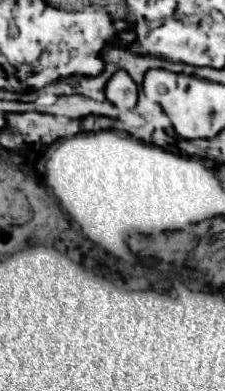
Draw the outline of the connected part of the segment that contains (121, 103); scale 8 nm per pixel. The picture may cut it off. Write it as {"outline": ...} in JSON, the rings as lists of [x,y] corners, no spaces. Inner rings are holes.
{"outline":[[[118,68],[112,78],[106,82],[106,98],[116,104],[120,110],[128,110],[136,104],[136,84],[130,78],[130,74],[122,68]]]}

